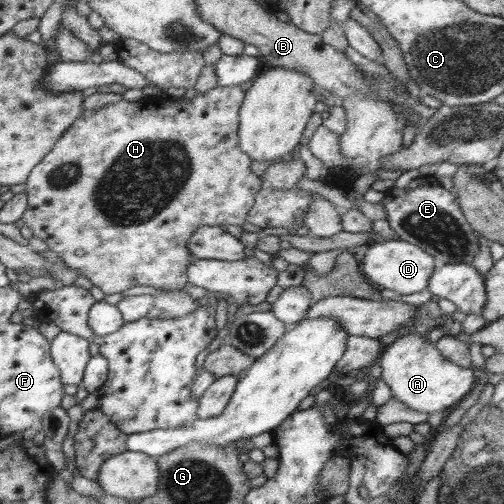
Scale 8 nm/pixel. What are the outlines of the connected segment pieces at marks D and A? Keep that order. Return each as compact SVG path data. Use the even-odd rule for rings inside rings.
M377 240L368 248L363 260L362 272L372 283L378 284L382 288L394 290L396 294L414 294L422 292L428 288L430 274L434 272L436 264L435 258L421 250L418 246L413 246L410 242L402 240Z
M418 332L385 342L378 362L382 368L381 378L390 387L394 398L412 410L429 415L449 413L478 382L474 368L464 368L446 360L435 344Z

